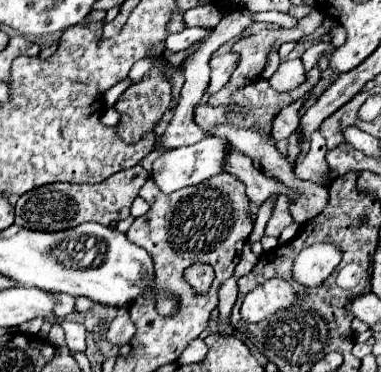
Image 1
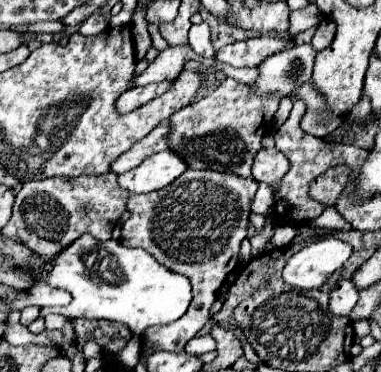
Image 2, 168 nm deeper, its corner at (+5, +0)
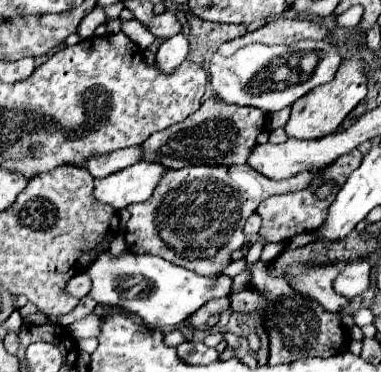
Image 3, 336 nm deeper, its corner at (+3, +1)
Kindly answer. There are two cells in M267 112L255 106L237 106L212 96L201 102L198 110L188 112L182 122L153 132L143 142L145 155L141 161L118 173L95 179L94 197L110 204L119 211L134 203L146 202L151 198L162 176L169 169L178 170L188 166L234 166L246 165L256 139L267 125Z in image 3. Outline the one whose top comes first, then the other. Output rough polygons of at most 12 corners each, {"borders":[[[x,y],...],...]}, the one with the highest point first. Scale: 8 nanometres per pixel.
{"borders":[[[212,96],[153,132],[168,169],[246,165],[267,112]],[[141,161],[95,179],[94,197],[119,211],[151,198],[169,172]]]}

